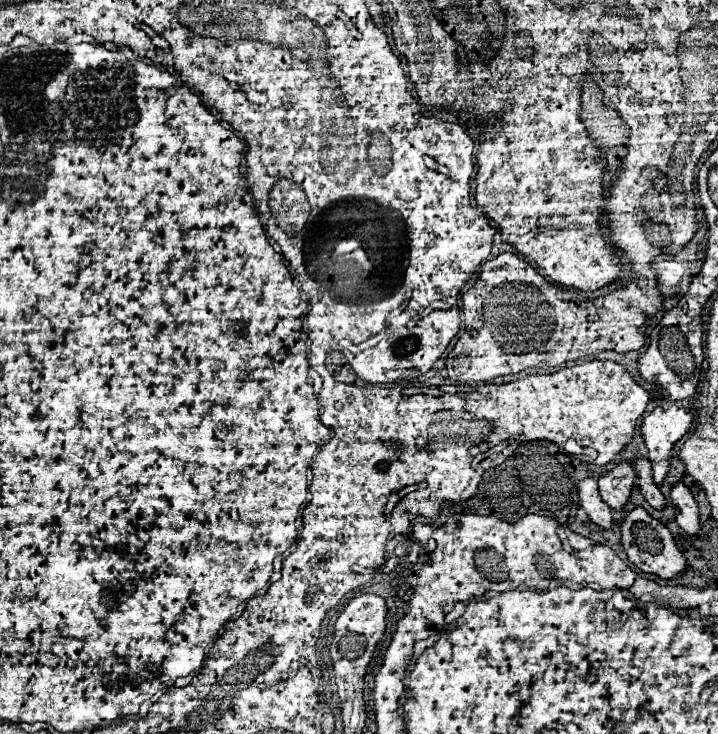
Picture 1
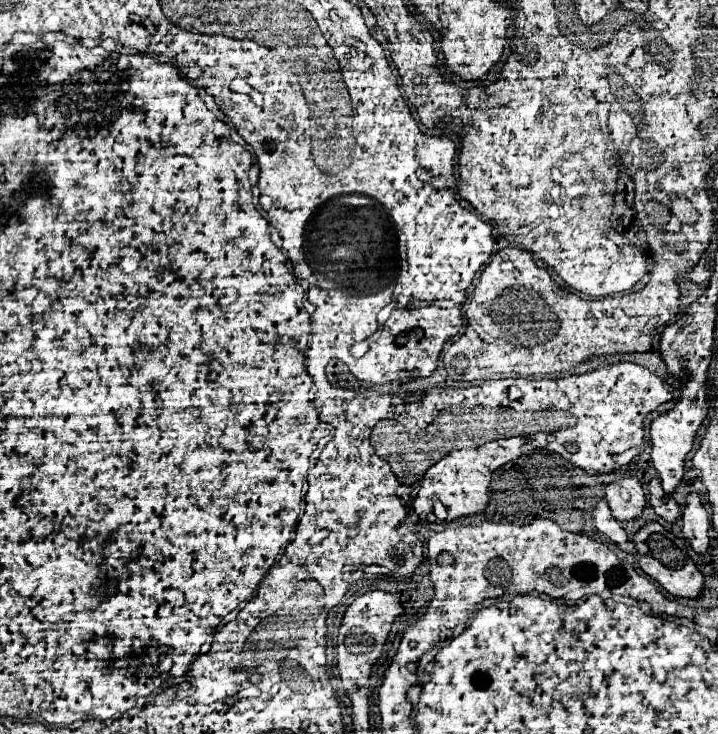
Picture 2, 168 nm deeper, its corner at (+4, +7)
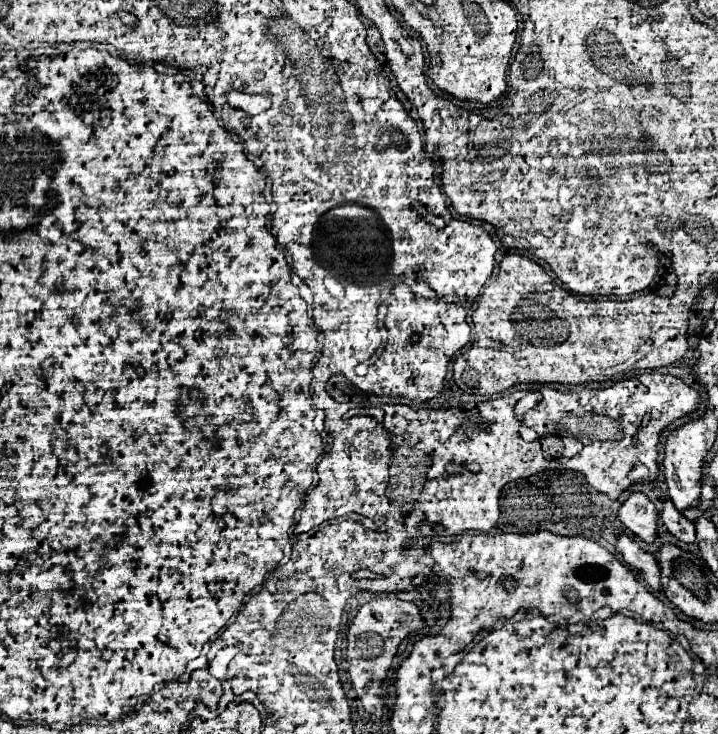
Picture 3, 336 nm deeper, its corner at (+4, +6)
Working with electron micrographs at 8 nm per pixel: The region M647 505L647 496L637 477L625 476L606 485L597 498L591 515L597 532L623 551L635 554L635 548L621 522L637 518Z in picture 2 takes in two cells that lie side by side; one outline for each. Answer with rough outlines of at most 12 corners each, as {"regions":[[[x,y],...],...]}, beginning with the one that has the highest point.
{"regions":[[[637,477],[612,481],[602,491],[618,522],[637,518],[647,496]],[[597,498],[591,515],[597,532],[618,548],[636,553],[631,538]]]}

